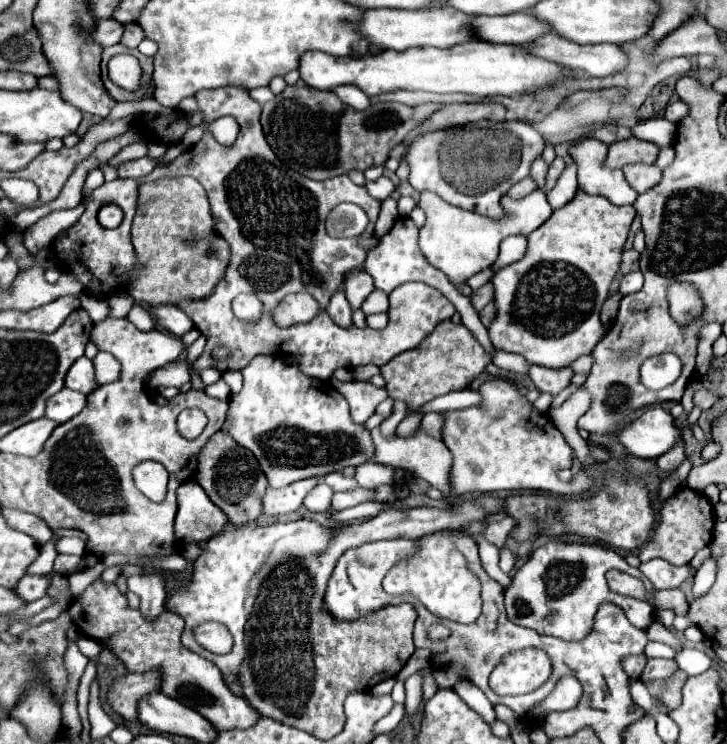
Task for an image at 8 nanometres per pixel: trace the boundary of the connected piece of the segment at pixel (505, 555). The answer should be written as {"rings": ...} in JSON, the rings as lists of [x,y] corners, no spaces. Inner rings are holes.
{"rings":[[[502,548],[500,550],[500,568],[504,570],[504,572],[510,572],[512,568],[514,568],[514,564],[516,564],[516,554],[512,552],[512,550],[508,550],[508,548]]]}

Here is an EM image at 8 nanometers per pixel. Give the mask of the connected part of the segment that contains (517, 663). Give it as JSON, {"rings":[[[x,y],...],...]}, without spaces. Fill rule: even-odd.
{"rings":[[[524,648],[502,658],[502,662],[492,672],[491,687],[496,694],[528,694],[540,688],[550,678],[550,672],[552,672],[552,664],[546,652],[542,652],[540,648]]]}

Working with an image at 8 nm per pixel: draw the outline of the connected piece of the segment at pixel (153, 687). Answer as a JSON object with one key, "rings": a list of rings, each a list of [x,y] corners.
{"rings":[[[160,672],[128,674],[118,678],[108,690],[108,704],[126,720],[138,720],[138,702],[150,692],[160,692]]]}

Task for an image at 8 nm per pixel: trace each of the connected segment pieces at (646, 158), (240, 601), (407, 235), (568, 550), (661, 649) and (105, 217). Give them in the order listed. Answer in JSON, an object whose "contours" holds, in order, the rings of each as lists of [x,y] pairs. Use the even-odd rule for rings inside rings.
{"contours":[[[[628,138],[622,142],[614,142],[610,144],[608,156],[604,160],[606,166],[610,168],[624,168],[628,164],[654,164],[656,156],[658,156],[658,146],[646,140],[638,140],[638,138]]],[[[304,518],[294,522],[274,522],[268,526],[260,526],[252,522],[240,528],[224,530],[222,534],[210,538],[204,544],[200,558],[194,562],[192,580],[188,580],[184,588],[178,588],[168,600],[168,610],[180,614],[186,622],[182,644],[188,650],[200,654],[202,658],[214,662],[220,668],[226,684],[236,680],[240,664],[246,656],[244,624],[254,606],[254,600],[262,582],[268,578],[272,568],[276,568],[280,562],[288,558],[306,558],[306,556],[322,554],[332,538],[334,538],[334,528],[328,528],[314,520],[304,520]],[[204,622],[220,622],[232,632],[234,646],[228,654],[214,656],[212,652],[206,652],[206,648],[202,648],[196,642],[194,628],[198,628],[198,624],[204,624]]],[[[410,218],[396,220],[396,224],[392,226],[392,230],[380,240],[380,244],[368,252],[366,272],[374,278],[374,286],[378,290],[384,290],[386,294],[390,294],[394,288],[398,288],[404,282],[424,282],[424,284],[440,290],[456,306],[456,310],[462,316],[462,324],[482,342],[482,346],[492,346],[490,344],[490,338],[488,338],[488,332],[486,332],[486,328],[482,326],[482,322],[478,318],[478,312],[470,304],[470,298],[464,296],[464,294],[460,294],[456,290],[456,286],[448,280],[448,276],[442,270],[434,268],[432,264],[428,264],[424,260],[424,256],[422,256],[422,252],[418,248],[418,226]]],[[[548,542],[546,546],[534,550],[530,560],[518,568],[512,578],[510,588],[504,592],[508,618],[518,624],[536,630],[538,634],[562,638],[568,642],[578,642],[592,632],[594,614],[602,602],[612,602],[622,606],[628,620],[636,628],[648,628],[654,622],[654,608],[650,596],[654,596],[654,586],[638,568],[628,566],[628,562],[610,548],[598,544],[574,544],[574,542]],[[608,570],[622,570],[644,582],[648,598],[636,600],[632,596],[616,594],[606,584]]],[[[648,642],[644,654],[648,658],[674,658],[676,656],[676,652],[670,646],[662,644],[662,642]]],[[[106,204],[98,212],[98,222],[104,228],[116,228],[122,222],[122,210],[118,206],[114,206],[114,204]]]]}

